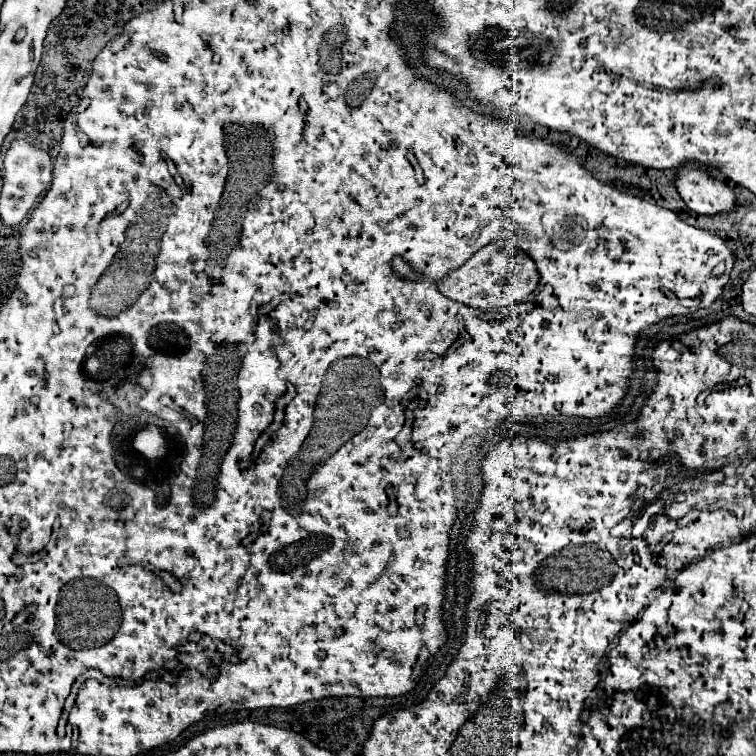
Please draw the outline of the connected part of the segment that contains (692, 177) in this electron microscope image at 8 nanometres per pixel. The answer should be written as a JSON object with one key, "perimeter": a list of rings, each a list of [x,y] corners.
{"perimeter":[[[682,166],[676,172],[674,184],[686,206],[696,214],[728,214],[736,208],[734,190],[724,186],[720,180],[710,178],[702,170],[690,170],[690,166]]]}

